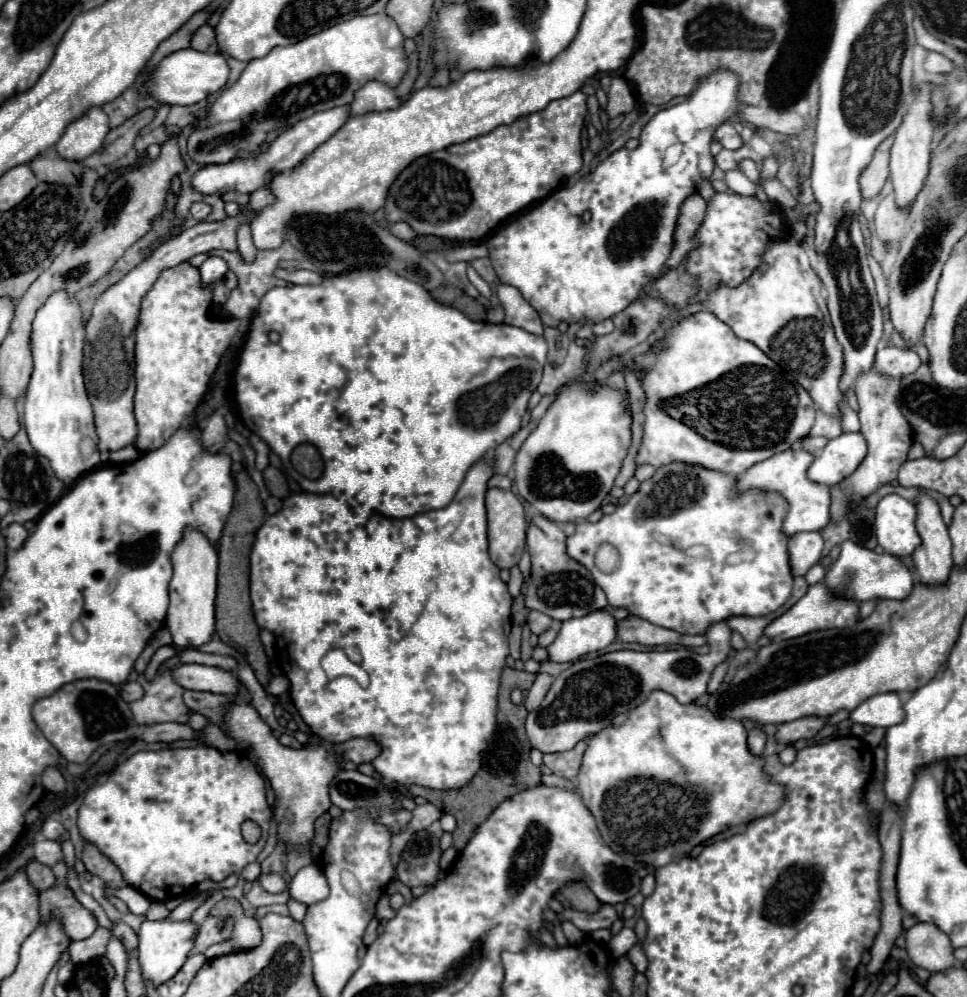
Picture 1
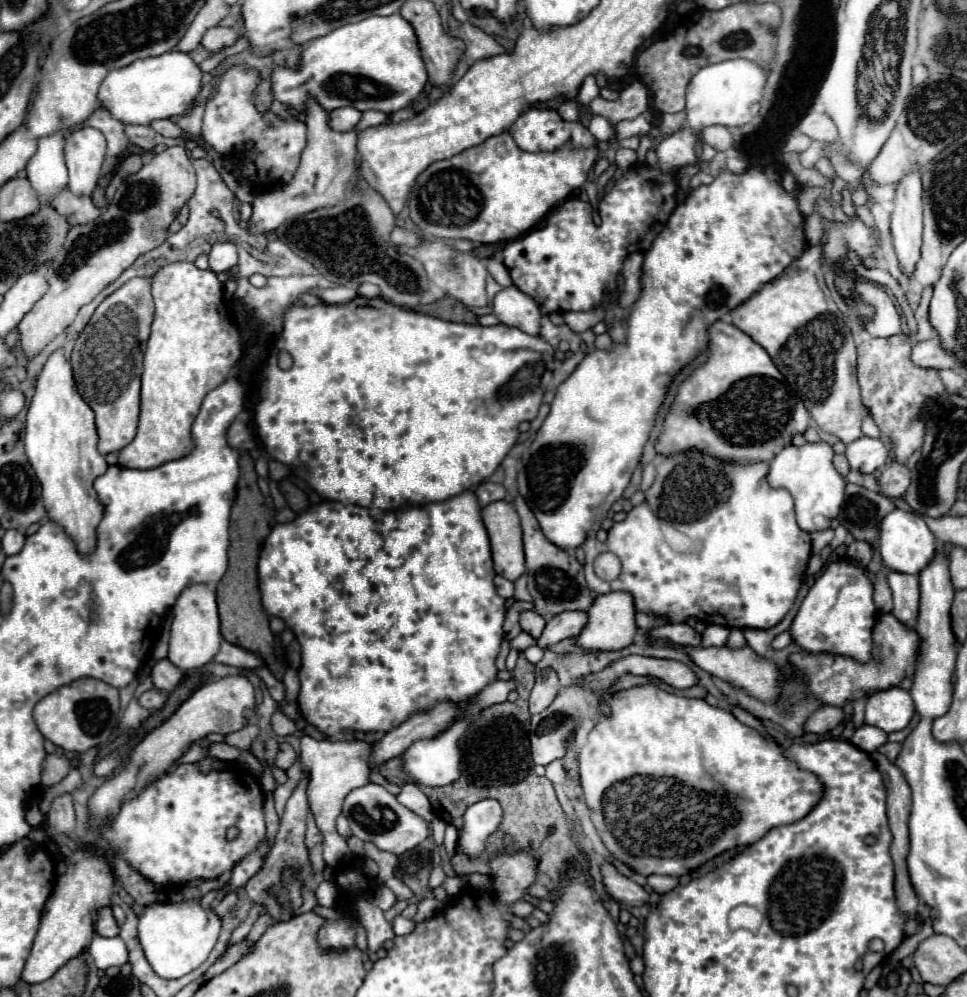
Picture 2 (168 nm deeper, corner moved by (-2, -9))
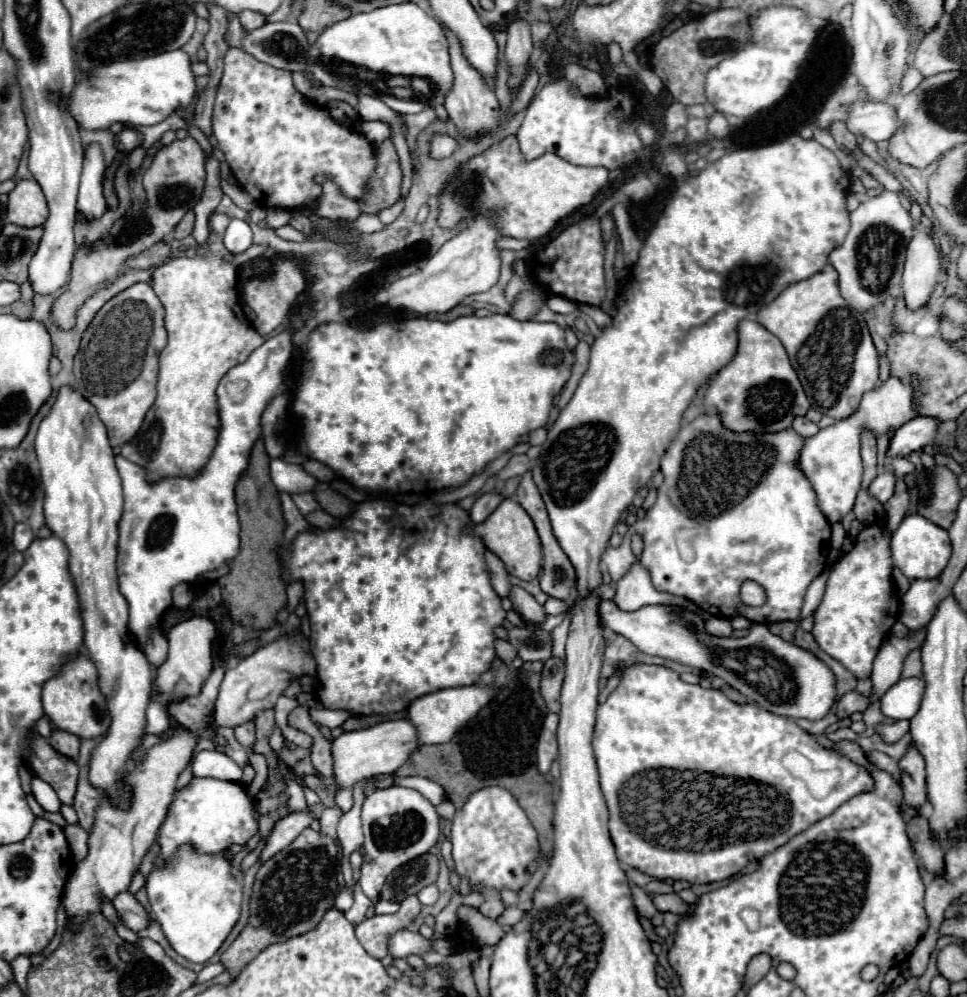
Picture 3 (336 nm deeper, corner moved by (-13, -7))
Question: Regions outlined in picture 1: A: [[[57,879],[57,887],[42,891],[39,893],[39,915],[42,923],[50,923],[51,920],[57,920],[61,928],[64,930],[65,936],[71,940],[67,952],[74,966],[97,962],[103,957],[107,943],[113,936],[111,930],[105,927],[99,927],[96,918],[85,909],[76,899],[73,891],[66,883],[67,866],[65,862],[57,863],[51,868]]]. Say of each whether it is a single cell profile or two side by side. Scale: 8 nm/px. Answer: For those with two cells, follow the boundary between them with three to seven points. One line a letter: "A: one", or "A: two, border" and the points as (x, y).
A: two, border (98, 926), (86, 938), (71, 941)

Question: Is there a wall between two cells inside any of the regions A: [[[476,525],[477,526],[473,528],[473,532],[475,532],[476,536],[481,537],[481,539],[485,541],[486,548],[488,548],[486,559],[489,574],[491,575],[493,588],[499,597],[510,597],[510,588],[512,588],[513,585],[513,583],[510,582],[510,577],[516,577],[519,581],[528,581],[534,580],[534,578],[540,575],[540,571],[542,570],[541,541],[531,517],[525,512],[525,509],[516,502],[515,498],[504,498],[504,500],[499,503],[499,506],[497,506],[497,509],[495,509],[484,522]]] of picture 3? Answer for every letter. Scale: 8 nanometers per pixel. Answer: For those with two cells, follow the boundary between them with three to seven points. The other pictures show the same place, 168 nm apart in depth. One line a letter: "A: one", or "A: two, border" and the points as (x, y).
A: two, border (488, 551), (492, 551), (496, 555), (510, 576)

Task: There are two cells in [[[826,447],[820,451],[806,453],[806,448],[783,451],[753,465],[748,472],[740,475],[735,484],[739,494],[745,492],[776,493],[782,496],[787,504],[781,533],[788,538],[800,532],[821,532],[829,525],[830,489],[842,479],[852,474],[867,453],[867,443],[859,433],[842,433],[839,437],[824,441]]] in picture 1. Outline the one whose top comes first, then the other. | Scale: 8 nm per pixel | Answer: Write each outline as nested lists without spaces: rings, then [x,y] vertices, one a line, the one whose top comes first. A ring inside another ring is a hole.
[[[843,432],[839,437],[824,441],[823,444],[826,444],[826,447],[820,453],[817,450],[814,451],[815,457],[813,457],[812,464],[808,467],[807,476],[808,480],[813,483],[824,484],[832,488],[857,469],[857,466],[864,459],[865,453],[867,453],[867,443],[861,432]]]
[[[799,448],[783,451],[753,465],[748,472],[740,475],[735,484],[735,490],[739,494],[745,492],[776,493],[782,496],[787,504],[784,520],[781,526],[781,533],[788,538],[800,532],[821,532],[826,525],[829,525],[829,502],[830,489],[824,484],[813,483],[808,480],[807,470],[812,464],[814,451],[806,453],[806,448]]]

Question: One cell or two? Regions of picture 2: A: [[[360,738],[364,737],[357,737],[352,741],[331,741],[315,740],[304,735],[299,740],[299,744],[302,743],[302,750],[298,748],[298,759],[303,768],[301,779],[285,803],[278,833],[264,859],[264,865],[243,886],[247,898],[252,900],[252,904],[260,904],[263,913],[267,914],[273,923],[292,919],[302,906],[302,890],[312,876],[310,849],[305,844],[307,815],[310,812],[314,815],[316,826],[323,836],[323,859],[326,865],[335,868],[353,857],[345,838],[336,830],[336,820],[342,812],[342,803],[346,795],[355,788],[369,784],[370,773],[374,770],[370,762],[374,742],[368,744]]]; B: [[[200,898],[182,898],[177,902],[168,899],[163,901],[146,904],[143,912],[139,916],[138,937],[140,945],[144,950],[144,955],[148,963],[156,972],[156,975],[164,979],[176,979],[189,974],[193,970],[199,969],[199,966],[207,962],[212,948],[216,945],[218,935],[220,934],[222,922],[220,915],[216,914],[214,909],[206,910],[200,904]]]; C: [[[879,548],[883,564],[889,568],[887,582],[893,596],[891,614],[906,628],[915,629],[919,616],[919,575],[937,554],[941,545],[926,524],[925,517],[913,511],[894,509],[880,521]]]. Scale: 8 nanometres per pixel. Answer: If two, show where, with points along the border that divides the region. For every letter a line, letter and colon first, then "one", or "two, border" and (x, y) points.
A: two, border (303, 771), (308, 774), (306, 796), (310, 811)
B: one
C: two, border (890, 571), (894, 570), (917, 576)

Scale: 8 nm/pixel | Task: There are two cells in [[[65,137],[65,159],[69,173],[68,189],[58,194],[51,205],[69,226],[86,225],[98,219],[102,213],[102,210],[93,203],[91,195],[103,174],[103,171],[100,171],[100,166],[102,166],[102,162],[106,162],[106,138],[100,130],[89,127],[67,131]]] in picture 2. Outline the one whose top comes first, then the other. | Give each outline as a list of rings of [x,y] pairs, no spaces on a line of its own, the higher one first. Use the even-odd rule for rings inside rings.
[[[81,128],[66,132],[65,159],[69,173],[68,189],[74,196],[91,197],[97,187],[103,171],[100,171],[102,162],[105,163],[106,138],[96,128]]]
[[[64,190],[51,202],[59,217],[69,226],[86,225],[99,218],[102,213],[91,197],[74,196],[70,190]]]

